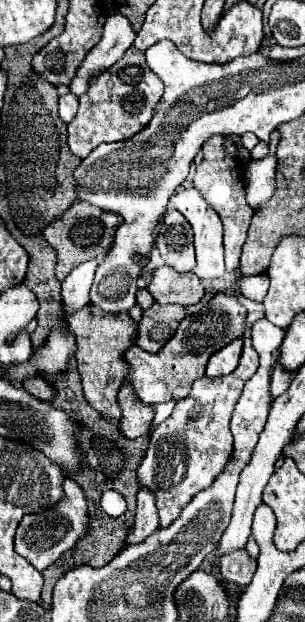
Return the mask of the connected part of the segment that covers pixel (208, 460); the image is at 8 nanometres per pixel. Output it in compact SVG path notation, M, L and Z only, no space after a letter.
M237 285L233 289L233 295L247 309L243 353L237 369L223 377L215 377L215 379L201 377L199 381L195 381L189 397L179 399L173 413L151 431L147 455L137 469L139 483L151 489L157 497L157 509L161 519L159 527L171 525L185 509L185 505L191 503L195 493L213 485L215 477L219 477L219 473L227 467L227 461L231 459L231 449L233 449L233 437L229 429L231 413L235 409L235 401L239 399L239 393L243 393L243 385L247 383L249 377L255 375L259 367L259 355L251 345L249 329L255 321L265 317L263 303L243 297Z

